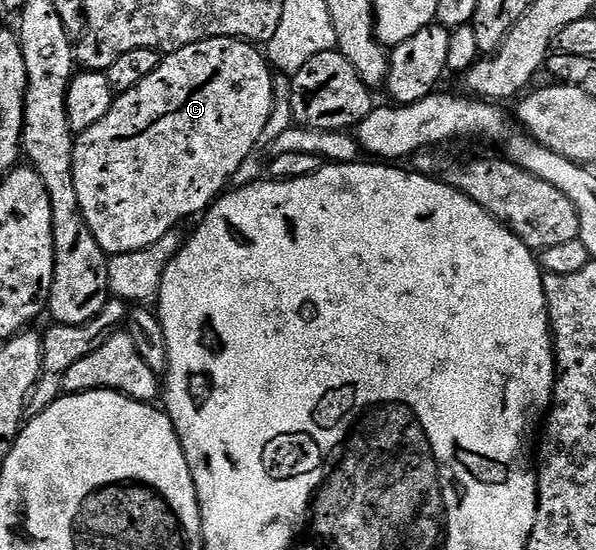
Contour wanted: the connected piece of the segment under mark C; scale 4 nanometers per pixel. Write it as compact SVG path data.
M209 38L196 44L188 44L184 48L167 53L163 57L160 68L152 72L152 76L140 80L136 88L128 88L128 92L117 95L108 108L108 116L104 120L92 124L83 134L77 135L72 152L72 180L76 180L76 196L80 200L80 212L84 220L88 220L88 228L92 228L92 236L108 256L124 252L140 252L140 248L148 248L148 244L156 244L160 236L170 230L181 227L185 218L201 215L215 198L219 197L233 183L236 168L244 164L255 153L254 150L262 142L264 128L268 128L268 120L274 107L274 80L276 74L265 53L257 45L240 38Z

